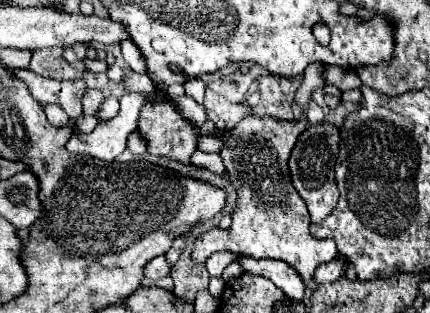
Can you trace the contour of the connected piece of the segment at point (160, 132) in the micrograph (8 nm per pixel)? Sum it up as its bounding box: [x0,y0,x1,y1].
[138,100,220,164]

